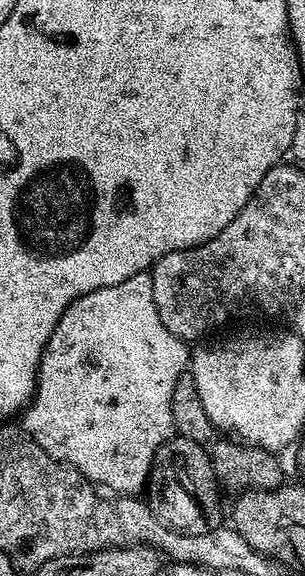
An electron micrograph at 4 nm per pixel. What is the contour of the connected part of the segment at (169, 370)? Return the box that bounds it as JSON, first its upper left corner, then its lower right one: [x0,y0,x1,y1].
[23,271,191,497]

